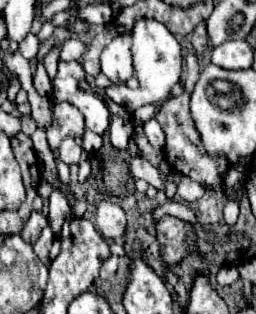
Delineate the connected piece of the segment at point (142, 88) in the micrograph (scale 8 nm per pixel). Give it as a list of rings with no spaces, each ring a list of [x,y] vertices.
[[[138,20],[132,30],[132,42],[134,42],[132,54],[134,54],[134,72],[138,78],[138,88],[134,90],[134,94],[120,92],[120,84],[104,88],[104,90],[109,98],[116,104],[122,104],[124,108],[140,108],[150,104],[156,110],[160,110],[160,106],[172,98],[170,90],[174,88],[174,84],[180,82],[182,48],[178,40],[174,38],[174,34],[170,34],[170,30],[156,20]]]

